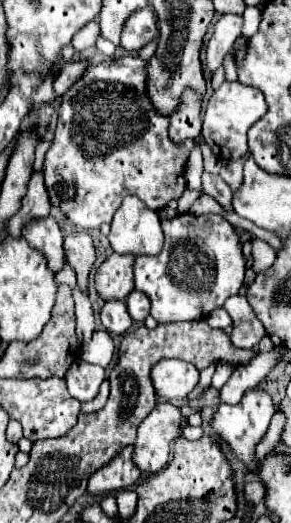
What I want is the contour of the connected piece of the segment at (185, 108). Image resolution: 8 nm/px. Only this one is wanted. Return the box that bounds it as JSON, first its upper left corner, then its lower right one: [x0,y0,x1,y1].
[170,90,202,144]

